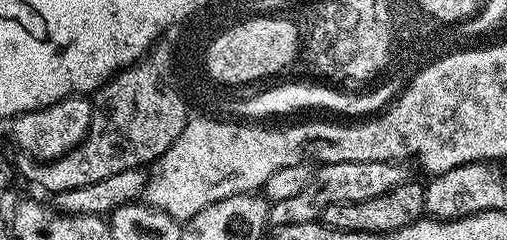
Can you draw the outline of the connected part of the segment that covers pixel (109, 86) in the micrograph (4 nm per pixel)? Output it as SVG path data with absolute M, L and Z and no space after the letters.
M159 49L142 68L127 71L121 78L113 75L96 92L102 104L95 106L90 129L81 144L59 159L39 161L31 155L19 154L17 174L46 191L57 193L96 185L96 181L108 181L108 177L124 173L124 169L145 168L146 163L153 164L161 159L188 122L188 103L180 103L175 98L167 82L167 64L167 50Z

